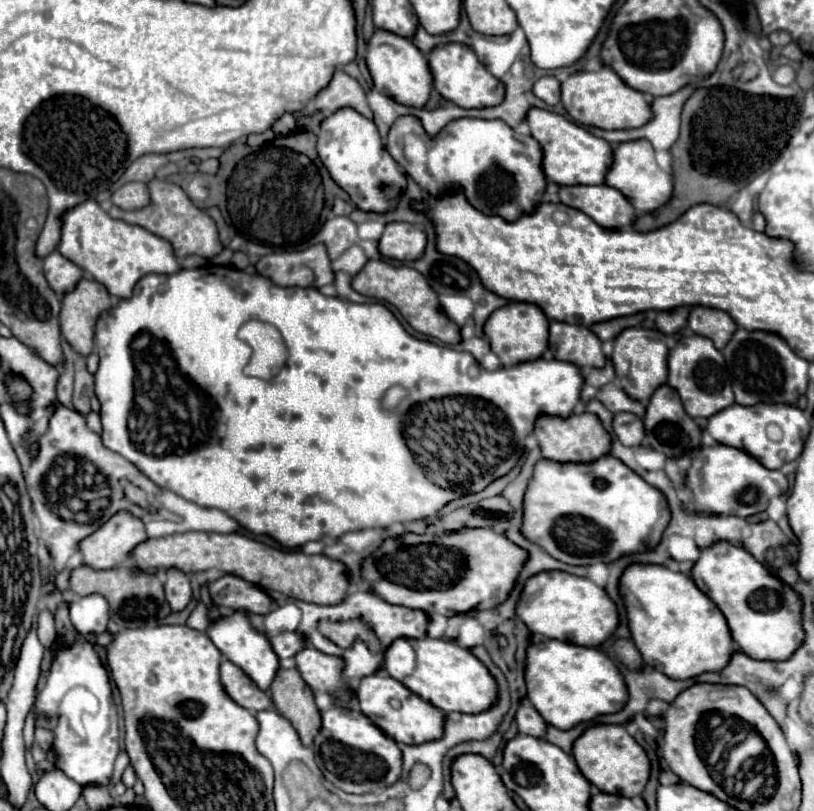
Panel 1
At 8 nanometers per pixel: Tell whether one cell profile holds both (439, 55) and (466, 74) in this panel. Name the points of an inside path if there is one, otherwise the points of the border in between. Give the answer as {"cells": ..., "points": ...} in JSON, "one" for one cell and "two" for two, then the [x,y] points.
{"cells":"one","points":[[452,67]]}

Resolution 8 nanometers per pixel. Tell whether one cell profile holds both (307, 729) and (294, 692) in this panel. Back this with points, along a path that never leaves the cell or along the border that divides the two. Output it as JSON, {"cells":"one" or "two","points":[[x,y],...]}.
{"cells":"one","points":[[295,711]]}

